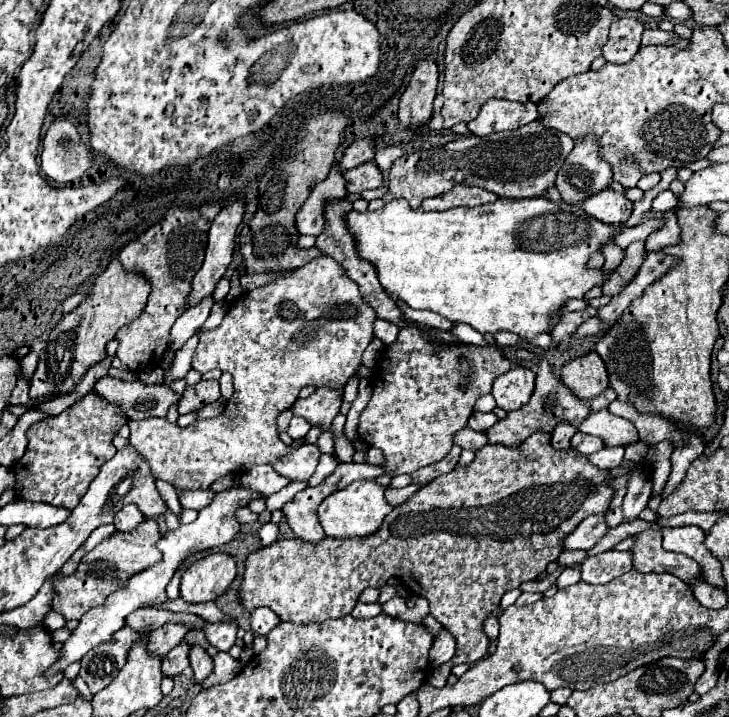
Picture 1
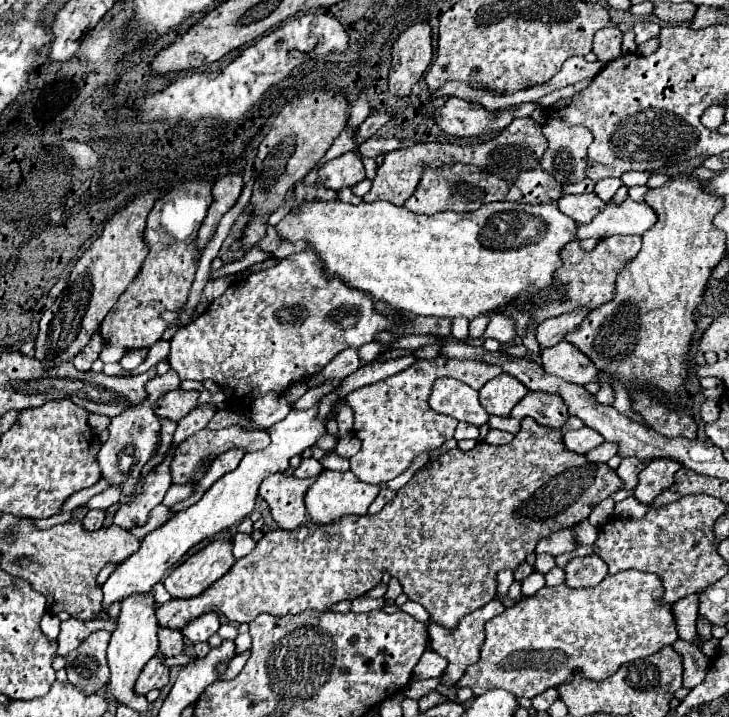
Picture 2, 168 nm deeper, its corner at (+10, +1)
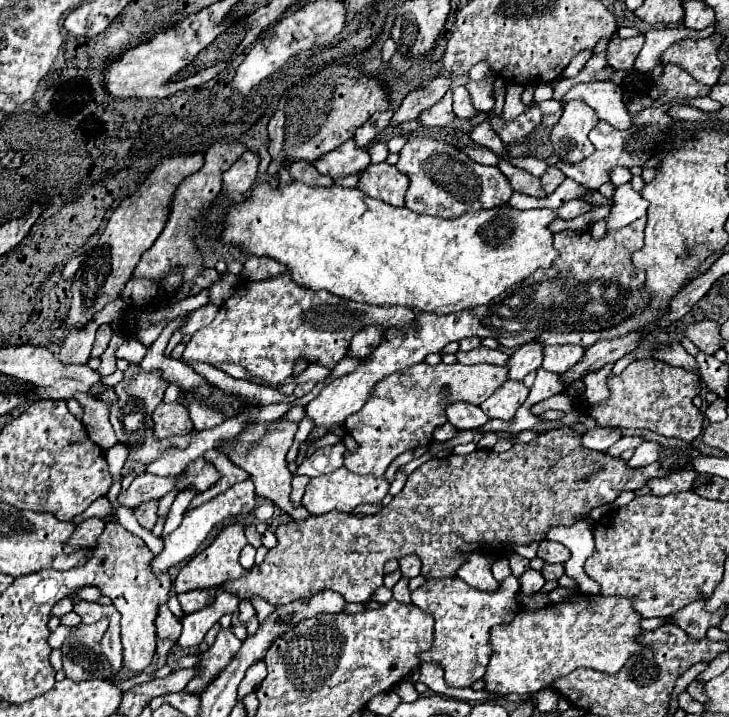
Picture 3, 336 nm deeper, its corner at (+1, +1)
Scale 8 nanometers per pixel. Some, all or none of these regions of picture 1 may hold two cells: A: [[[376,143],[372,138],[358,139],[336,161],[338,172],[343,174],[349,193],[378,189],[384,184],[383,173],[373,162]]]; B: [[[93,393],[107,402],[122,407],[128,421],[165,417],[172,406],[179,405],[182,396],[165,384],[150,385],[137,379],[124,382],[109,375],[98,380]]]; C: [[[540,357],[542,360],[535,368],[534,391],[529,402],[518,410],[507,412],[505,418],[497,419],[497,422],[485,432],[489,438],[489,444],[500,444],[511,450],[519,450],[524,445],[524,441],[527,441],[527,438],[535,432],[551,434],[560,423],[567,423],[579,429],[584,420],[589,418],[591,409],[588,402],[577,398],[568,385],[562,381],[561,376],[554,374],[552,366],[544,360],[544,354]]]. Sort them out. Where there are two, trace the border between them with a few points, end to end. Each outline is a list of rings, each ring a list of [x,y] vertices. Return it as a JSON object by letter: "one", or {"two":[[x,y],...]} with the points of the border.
{"A":{"two":[[372,161],[364,161],[348,169],[343,174]]},"B":"one","C":"one"}

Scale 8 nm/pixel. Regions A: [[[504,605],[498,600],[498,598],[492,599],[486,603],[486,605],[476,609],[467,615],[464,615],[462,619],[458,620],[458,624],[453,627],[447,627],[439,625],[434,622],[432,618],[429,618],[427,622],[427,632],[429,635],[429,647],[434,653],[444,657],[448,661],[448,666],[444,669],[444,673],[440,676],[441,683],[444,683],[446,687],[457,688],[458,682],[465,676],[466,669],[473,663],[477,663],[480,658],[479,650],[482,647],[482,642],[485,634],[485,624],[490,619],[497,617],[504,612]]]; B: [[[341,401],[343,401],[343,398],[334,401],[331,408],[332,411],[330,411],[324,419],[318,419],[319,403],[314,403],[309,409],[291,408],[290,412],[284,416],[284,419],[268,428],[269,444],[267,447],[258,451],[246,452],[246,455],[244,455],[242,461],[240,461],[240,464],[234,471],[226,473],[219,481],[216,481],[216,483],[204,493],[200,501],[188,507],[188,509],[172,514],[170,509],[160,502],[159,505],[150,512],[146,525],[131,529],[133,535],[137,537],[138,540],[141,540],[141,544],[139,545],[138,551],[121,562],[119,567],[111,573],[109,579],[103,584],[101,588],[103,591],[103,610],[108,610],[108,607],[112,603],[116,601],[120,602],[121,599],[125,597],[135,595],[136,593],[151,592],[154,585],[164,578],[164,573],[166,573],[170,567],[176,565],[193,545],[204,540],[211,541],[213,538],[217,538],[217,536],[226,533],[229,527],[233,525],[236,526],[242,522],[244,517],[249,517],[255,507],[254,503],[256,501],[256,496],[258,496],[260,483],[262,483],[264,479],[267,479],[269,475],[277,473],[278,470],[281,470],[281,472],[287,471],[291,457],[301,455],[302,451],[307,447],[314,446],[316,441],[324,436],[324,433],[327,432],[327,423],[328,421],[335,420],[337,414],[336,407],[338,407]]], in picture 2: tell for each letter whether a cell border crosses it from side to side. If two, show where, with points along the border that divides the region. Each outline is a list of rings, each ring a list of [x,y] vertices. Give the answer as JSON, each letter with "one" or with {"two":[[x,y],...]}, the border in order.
{"A":"one","B":{"two":[[173,514],[167,521],[140,539]]}}

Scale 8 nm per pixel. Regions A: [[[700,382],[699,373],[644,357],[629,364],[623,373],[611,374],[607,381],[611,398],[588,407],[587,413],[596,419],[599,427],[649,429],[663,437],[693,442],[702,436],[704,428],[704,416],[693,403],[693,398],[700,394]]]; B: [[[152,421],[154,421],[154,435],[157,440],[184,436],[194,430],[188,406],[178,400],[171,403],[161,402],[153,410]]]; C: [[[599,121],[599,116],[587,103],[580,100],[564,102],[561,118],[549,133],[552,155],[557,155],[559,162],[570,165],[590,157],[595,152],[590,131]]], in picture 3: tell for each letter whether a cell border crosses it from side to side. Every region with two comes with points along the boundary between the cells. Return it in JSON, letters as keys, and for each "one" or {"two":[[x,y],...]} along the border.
{"A":"one","B":"one","C":"one"}

